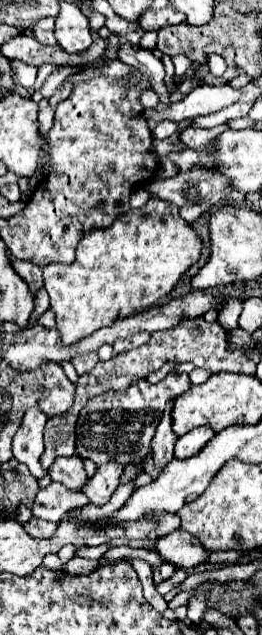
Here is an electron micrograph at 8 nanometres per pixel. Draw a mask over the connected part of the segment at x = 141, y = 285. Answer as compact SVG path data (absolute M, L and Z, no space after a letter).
M151 197L143 207L119 215L111 227L93 229L79 241L77 259L71 265L53 263L43 267L45 291L51 297L51 309L55 311L61 343L73 345L79 339L97 331L99 327L107 327L117 319L125 319L155 305L177 285L179 277L199 259L199 255L201 255L199 237L195 235L191 225L185 219L181 219L179 211L175 211L175 207L171 207L171 203L163 199Z

